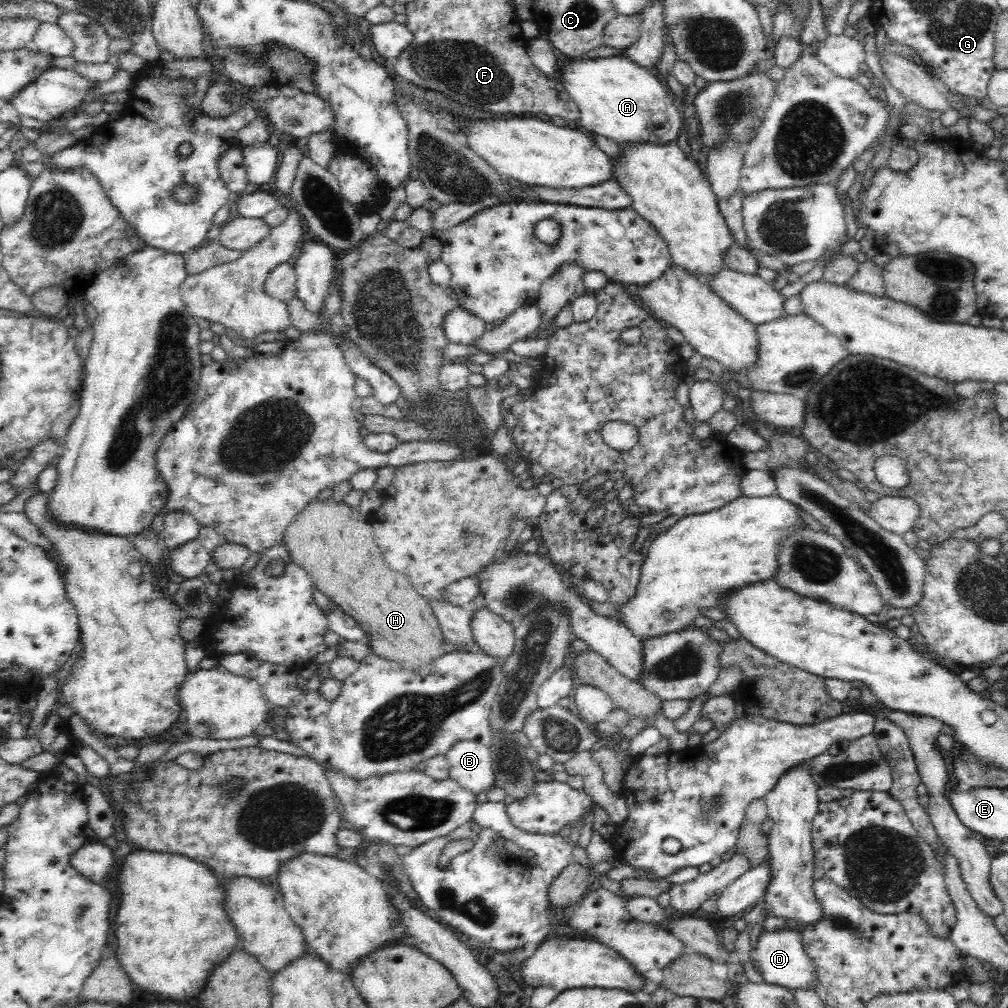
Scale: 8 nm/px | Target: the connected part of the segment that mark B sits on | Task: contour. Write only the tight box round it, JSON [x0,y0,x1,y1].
[443,740,494,798]

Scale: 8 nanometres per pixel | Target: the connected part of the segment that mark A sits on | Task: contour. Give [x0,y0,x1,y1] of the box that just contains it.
[559,56,683,145]

